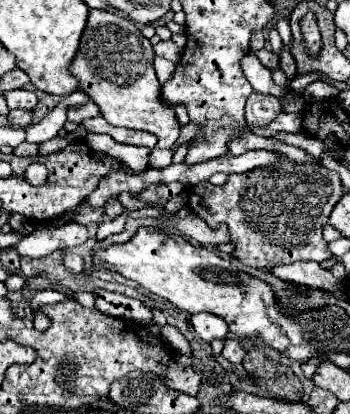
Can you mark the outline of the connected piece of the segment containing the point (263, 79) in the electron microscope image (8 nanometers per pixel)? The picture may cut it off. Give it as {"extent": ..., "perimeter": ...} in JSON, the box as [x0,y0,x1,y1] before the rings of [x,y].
{"extent":[240,53,294,99],"perimeter":[[[254,53],[244,55],[244,59],[240,61],[240,65],[242,65],[244,77],[246,77],[248,83],[254,87],[254,91],[258,91],[258,93],[268,93],[268,95],[276,95],[278,99],[286,99],[288,93],[292,93],[292,87],[290,87],[290,85],[292,85],[292,81],[294,81],[294,77],[288,77],[288,83],[286,83],[284,87],[276,85],[276,83],[272,81],[272,71],[266,69],[266,67],[258,61],[258,57],[256,57]]]}

